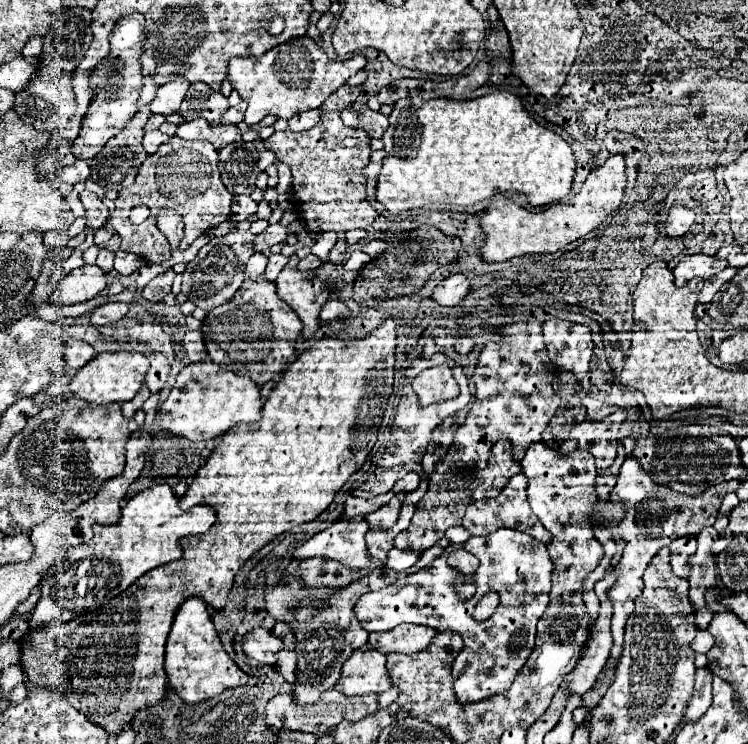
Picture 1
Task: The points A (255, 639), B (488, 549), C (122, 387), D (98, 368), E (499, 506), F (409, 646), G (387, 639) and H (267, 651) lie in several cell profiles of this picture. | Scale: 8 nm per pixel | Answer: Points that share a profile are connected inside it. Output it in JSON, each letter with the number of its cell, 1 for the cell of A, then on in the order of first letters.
{"A":1,"B":2,"C":3,"D":3,"E":4,"F":5,"G":5,"H":1}

